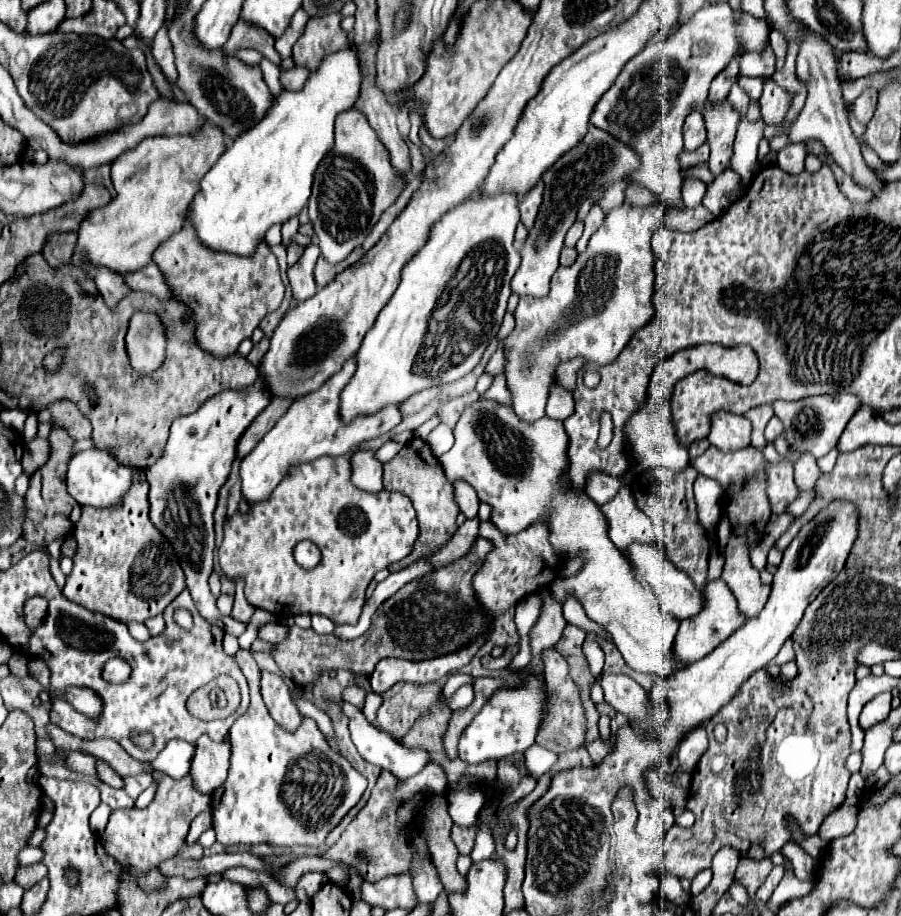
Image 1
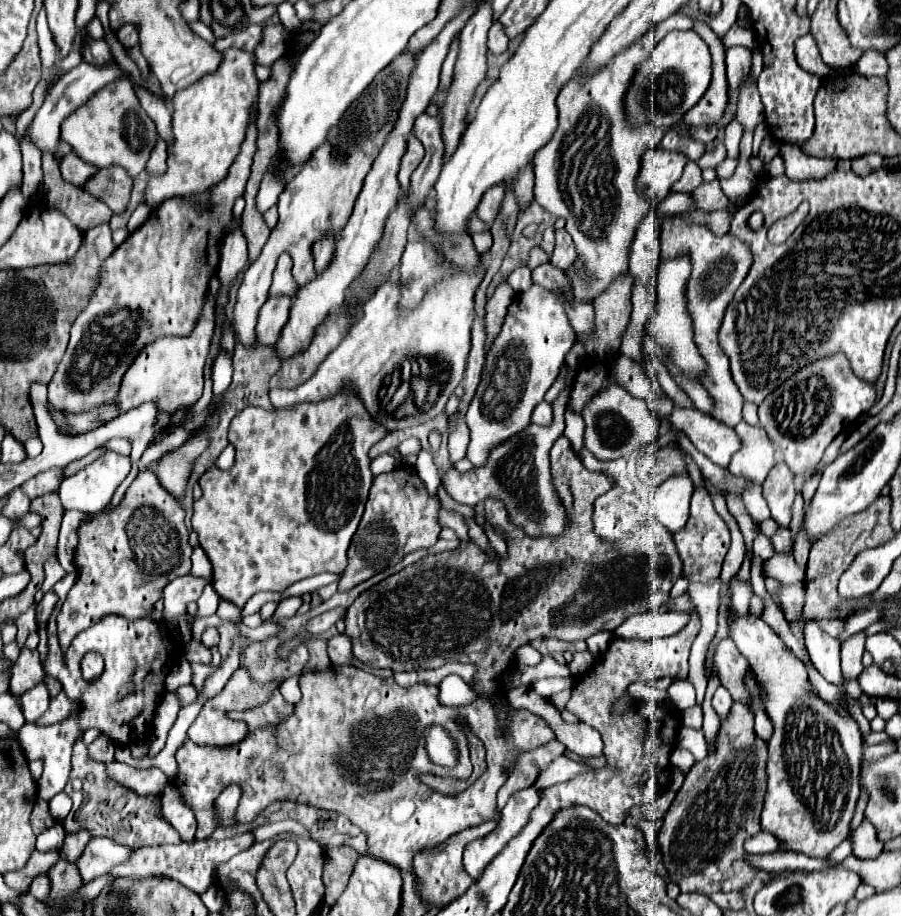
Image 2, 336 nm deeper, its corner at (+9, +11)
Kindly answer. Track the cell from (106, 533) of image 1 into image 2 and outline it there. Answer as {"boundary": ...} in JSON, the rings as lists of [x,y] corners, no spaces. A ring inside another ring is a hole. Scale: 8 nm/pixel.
{"boundary":[[[139,471],[117,509],[109,515],[99,513],[79,529],[75,557],[79,581],[57,615],[57,633],[63,649],[69,647],[77,633],[109,613],[127,619],[147,617],[163,587],[191,571],[193,547],[189,545],[189,531],[183,519],[181,503],[159,485],[157,475],[153,471]]]}

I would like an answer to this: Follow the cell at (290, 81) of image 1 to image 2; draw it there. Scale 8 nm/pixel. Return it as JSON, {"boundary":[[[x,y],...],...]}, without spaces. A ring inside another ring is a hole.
{"boundary":[[[251,121],[247,129],[247,137],[241,145],[241,153],[229,169],[229,175],[211,187],[211,207],[205,213],[197,213],[195,205],[185,197],[171,197],[163,207],[151,211],[151,217],[143,227],[133,231],[125,243],[121,243],[109,259],[105,259],[99,271],[99,283],[89,299],[89,305],[77,315],[71,327],[69,347],[57,365],[57,371],[47,385],[49,403],[59,411],[69,413],[85,413],[93,407],[109,403],[117,397],[123,371],[129,369],[137,351],[141,351],[147,343],[155,341],[163,335],[187,335],[195,327],[195,321],[201,313],[205,293],[209,287],[209,279],[213,277],[219,263],[219,249],[223,239],[223,229],[231,221],[231,207],[237,197],[243,195],[245,183],[249,179],[249,167],[255,155],[255,121]]]}

